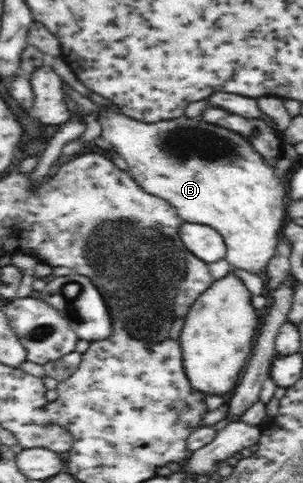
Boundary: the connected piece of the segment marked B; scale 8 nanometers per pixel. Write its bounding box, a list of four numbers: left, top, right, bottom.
[60,112,287,276]

